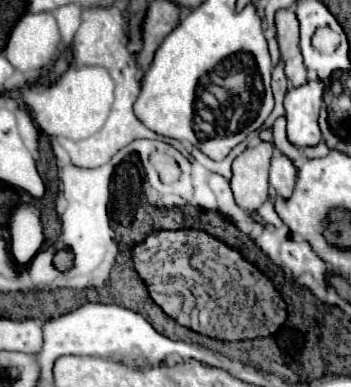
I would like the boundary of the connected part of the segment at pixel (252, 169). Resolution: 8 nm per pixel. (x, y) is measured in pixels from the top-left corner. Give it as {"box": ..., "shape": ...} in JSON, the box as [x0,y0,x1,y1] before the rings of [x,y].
{"box":[231,143,273,211],"shape":[[[257,143],[233,161],[231,189],[235,203],[245,211],[257,211],[269,197],[267,177],[273,149],[271,143]]]}

